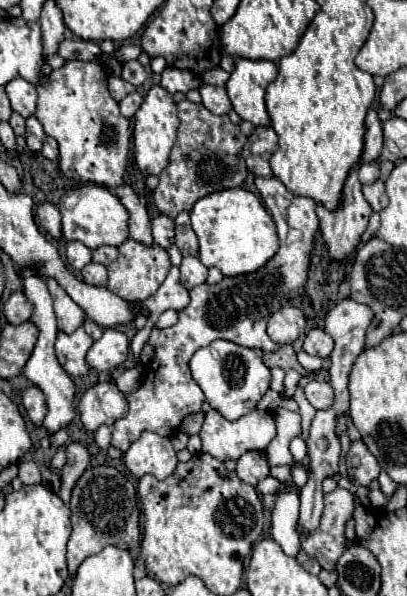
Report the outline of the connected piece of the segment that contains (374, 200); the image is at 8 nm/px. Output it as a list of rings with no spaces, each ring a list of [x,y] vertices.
[[[376,180],[370,186],[364,186],[364,196],[366,196],[366,200],[368,200],[368,204],[372,206],[374,212],[380,212],[382,208],[388,206],[386,188],[384,188],[384,182],[380,182],[380,180]]]

